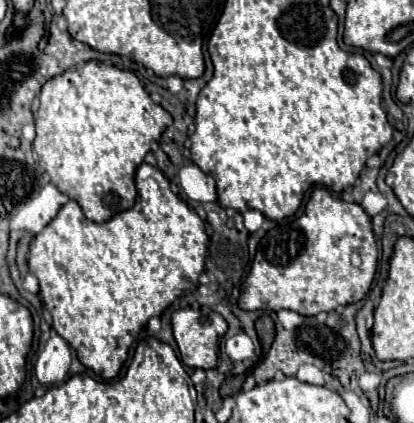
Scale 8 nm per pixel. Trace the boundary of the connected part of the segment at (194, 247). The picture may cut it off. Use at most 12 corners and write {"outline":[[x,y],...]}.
{"outline":[[150,164],[136,204],[66,202],[30,242],[54,330],[115,379],[198,288],[206,222]]}

